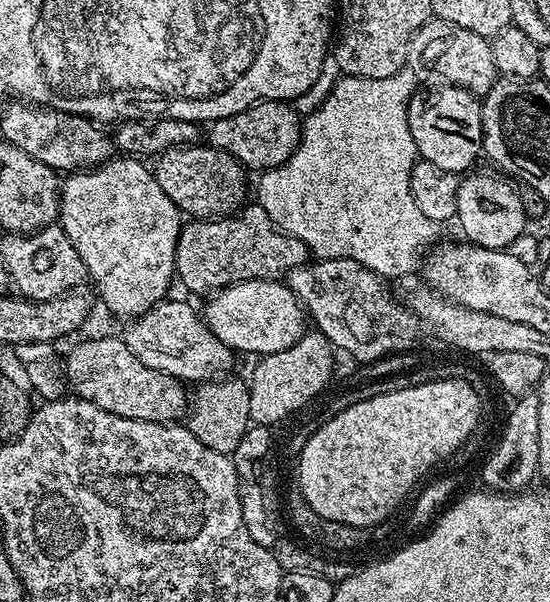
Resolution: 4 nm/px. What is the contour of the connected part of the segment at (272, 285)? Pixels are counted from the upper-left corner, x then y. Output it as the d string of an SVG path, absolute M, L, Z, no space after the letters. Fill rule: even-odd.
M282 280L278 281L238 281L236 285L228 285L210 298L207 310L202 310L201 316L207 326L228 345L236 354L255 353L266 355L285 351L285 347L293 347L297 339L301 339L309 325L309 318L304 312L303 304L293 295L293 291Z

